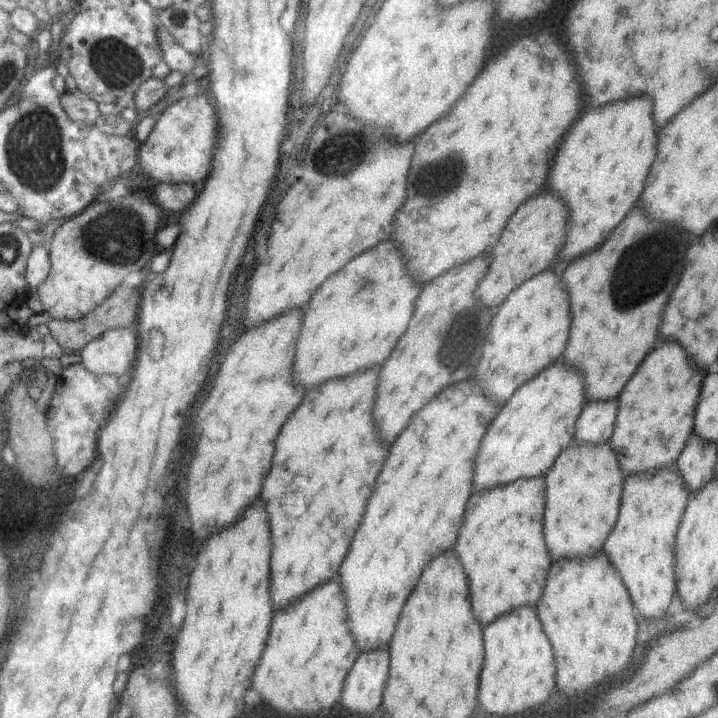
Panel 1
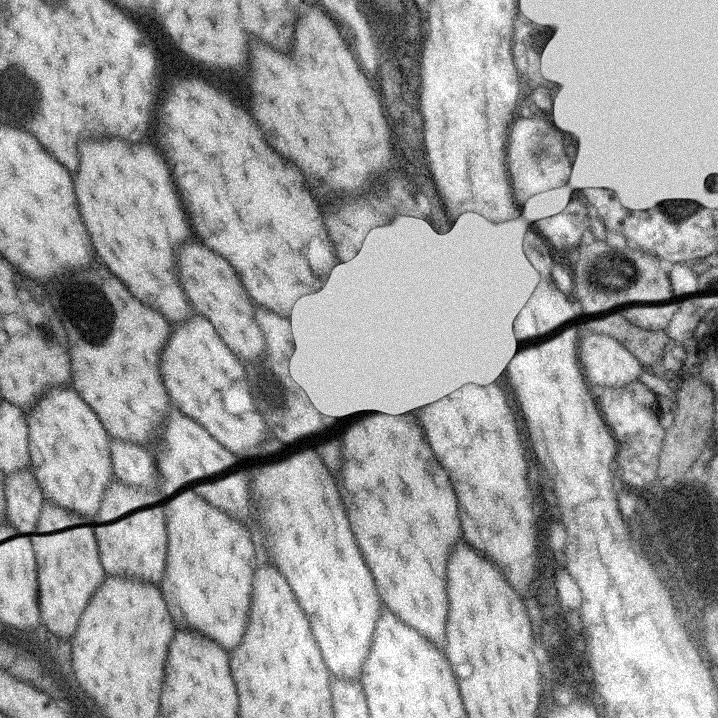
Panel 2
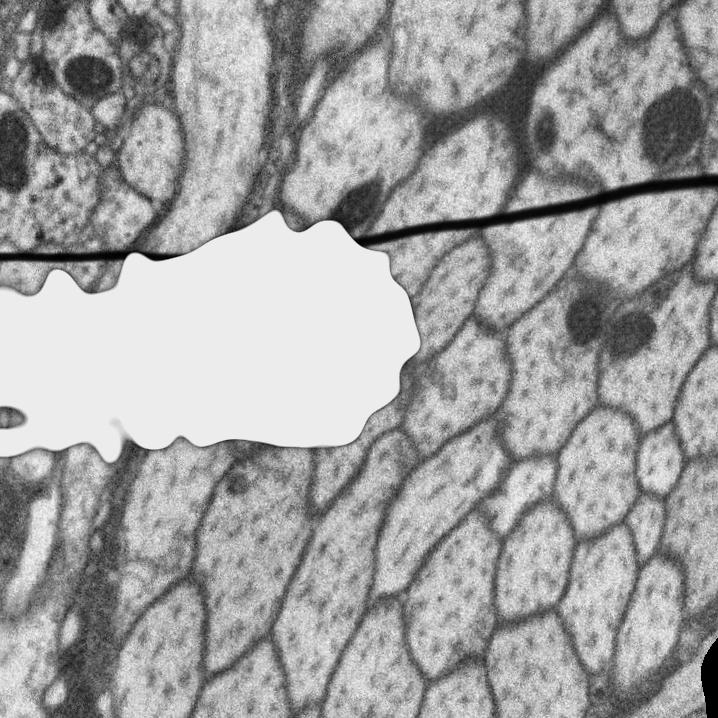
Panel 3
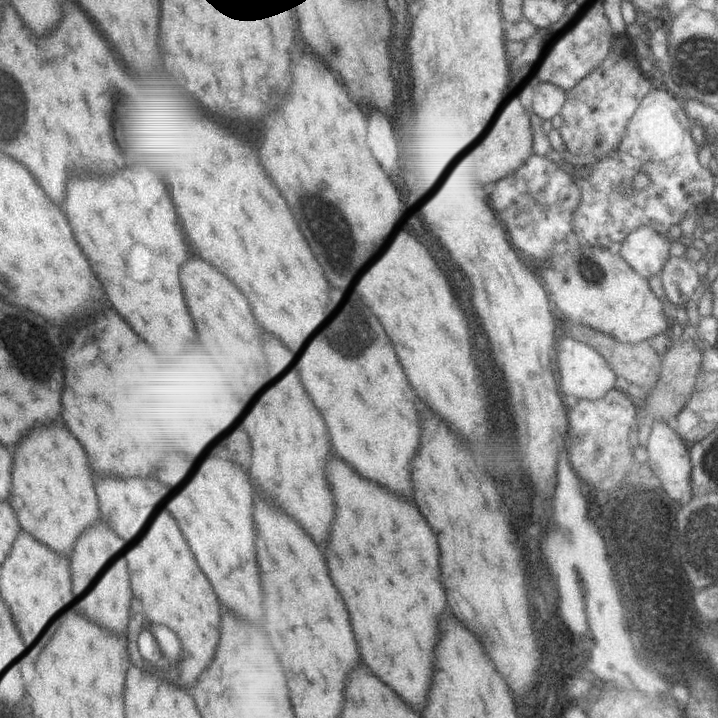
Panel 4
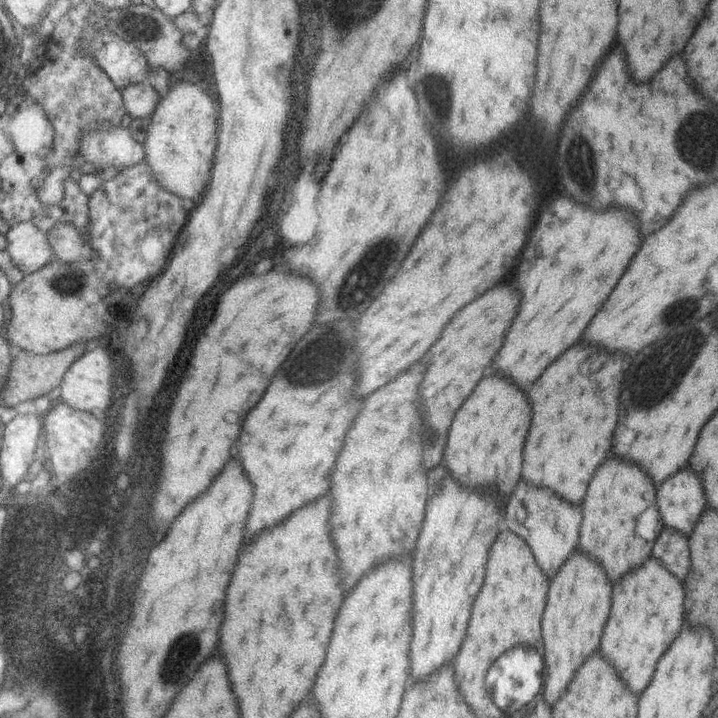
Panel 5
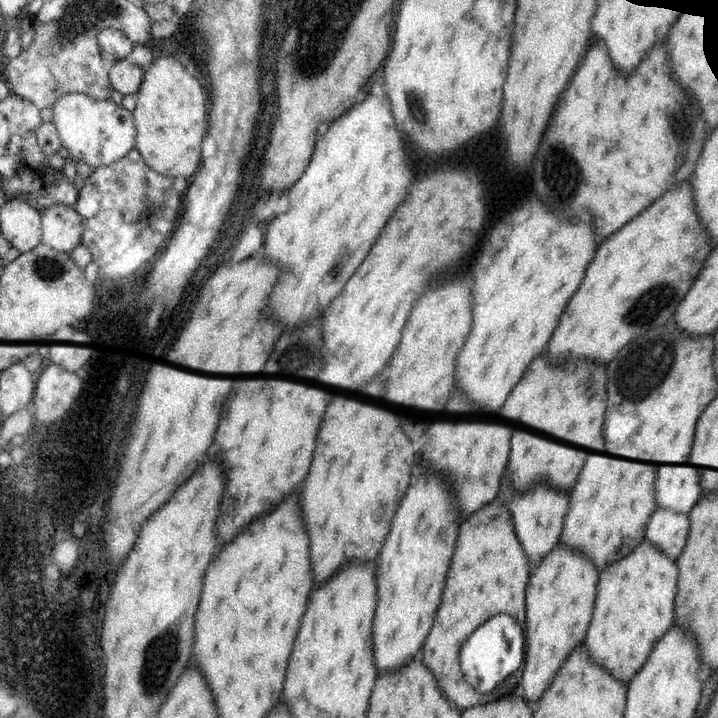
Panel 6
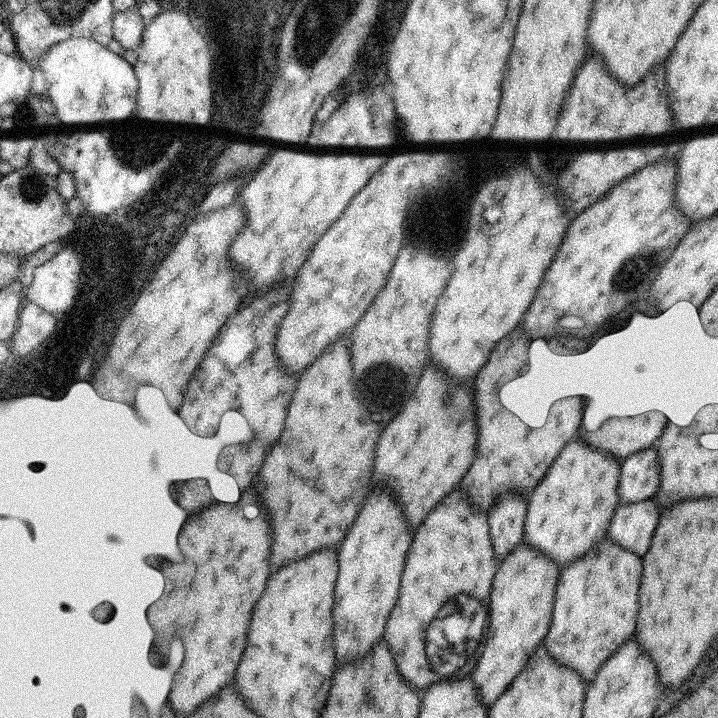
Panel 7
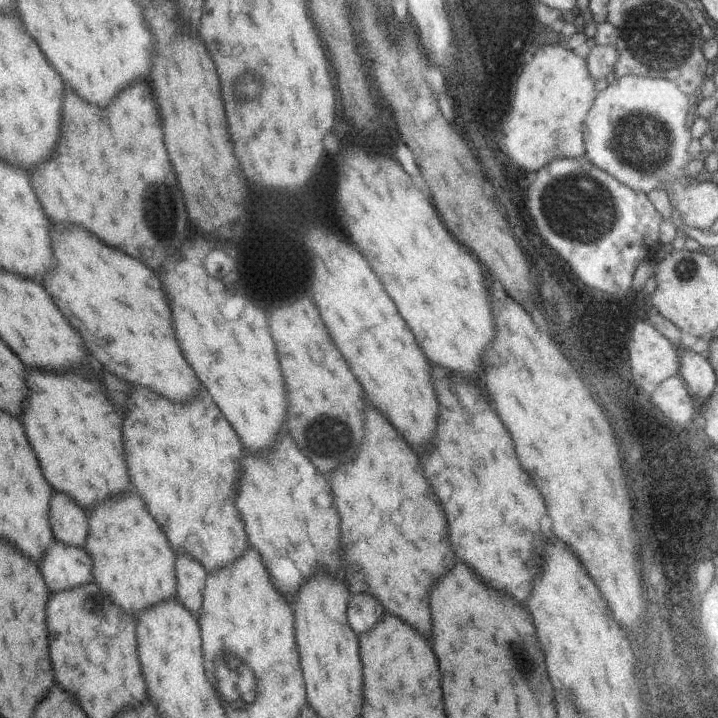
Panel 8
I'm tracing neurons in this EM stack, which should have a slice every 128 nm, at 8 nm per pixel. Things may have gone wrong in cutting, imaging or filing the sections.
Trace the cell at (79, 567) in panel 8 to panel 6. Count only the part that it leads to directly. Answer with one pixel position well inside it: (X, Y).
(667, 529)

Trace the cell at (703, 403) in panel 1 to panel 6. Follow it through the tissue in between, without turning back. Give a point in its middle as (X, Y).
(678, 487)

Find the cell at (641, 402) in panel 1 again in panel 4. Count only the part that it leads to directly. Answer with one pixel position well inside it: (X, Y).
(54, 494)

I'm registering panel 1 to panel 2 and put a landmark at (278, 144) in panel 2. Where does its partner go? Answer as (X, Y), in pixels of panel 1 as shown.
(441, 122)

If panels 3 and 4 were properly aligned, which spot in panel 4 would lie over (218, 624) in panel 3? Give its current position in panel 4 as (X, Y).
(401, 628)

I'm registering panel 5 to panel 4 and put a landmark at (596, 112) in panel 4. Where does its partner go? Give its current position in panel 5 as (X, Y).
(88, 118)

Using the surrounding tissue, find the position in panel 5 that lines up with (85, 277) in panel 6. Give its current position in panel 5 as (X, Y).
(88, 293)

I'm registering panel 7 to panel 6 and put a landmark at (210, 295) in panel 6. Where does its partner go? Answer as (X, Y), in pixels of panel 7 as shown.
(204, 221)

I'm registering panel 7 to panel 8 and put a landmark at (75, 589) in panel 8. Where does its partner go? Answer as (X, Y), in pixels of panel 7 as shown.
(614, 562)

